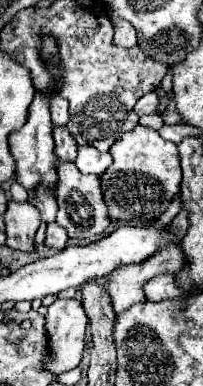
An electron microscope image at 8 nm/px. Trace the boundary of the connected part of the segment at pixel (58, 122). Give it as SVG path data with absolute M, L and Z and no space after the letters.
M55 94L51 98L51 118L53 118L53 124L55 126L67 126L67 122L69 122L69 106L67 106L67 100L61 98L59 94Z

